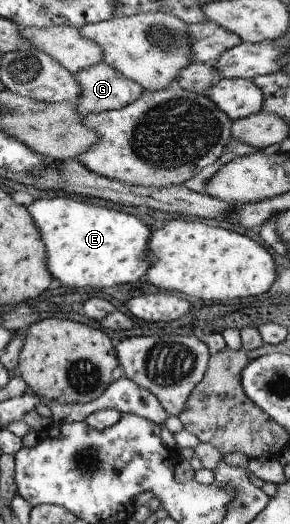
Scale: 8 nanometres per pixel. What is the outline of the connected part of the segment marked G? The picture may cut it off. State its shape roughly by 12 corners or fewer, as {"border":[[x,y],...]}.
{"border":[[101,61],[72,75],[82,117],[123,108],[144,91]]}

